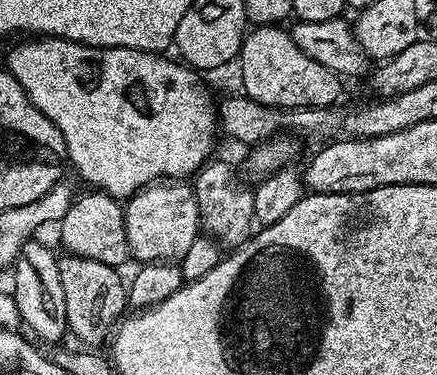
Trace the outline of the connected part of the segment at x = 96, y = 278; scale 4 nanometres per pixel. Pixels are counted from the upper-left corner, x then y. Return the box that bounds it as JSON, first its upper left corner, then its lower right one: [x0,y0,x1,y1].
[58,254,129,346]

